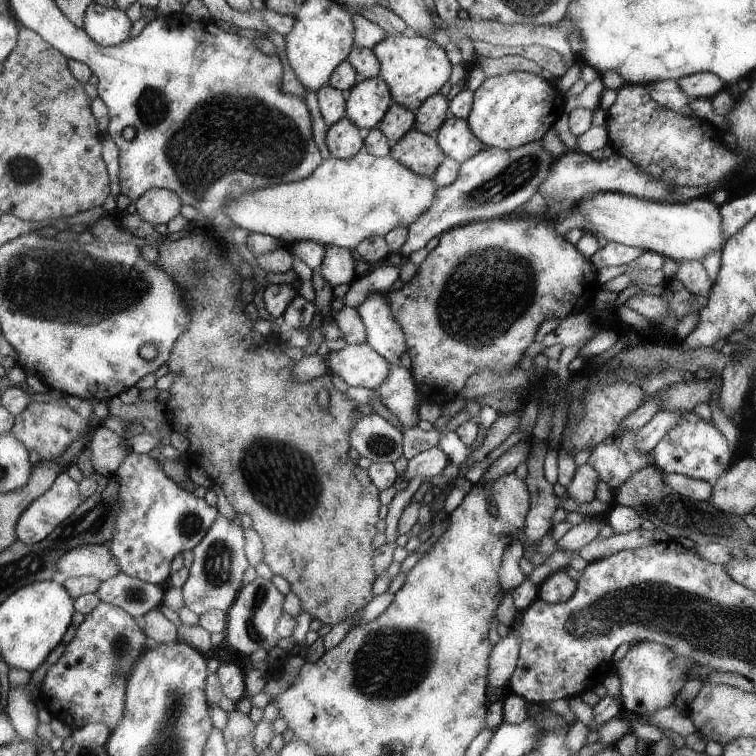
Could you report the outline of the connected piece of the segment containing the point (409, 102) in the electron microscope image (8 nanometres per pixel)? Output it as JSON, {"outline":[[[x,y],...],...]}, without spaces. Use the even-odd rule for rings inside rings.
{"outline":[[[404,34],[402,36],[386,37],[382,42],[376,44],[371,48],[380,62],[380,77],[383,77],[386,84],[392,90],[394,102],[400,106],[404,106],[408,110],[415,113],[422,103],[433,94],[438,93],[438,90],[448,82],[450,76],[450,62],[446,58],[446,52],[442,50],[442,46],[436,44],[434,41],[427,39],[417,34]]]}

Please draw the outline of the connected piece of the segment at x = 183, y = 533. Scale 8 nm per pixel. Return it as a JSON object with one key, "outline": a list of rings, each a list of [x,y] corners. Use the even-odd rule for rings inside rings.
{"outline":[[[127,449],[128,456],[120,464],[120,468],[111,475],[110,478],[116,478],[118,482],[118,498],[122,500],[122,510],[118,512],[116,524],[112,538],[107,543],[110,552],[113,553],[113,559],[117,560],[120,573],[138,578],[152,584],[164,584],[170,574],[170,560],[186,550],[192,550],[198,543],[210,526],[216,520],[219,510],[206,506],[204,500],[196,498],[194,491],[182,488],[176,484],[166,472],[160,462],[152,460],[149,454],[138,454]]]}

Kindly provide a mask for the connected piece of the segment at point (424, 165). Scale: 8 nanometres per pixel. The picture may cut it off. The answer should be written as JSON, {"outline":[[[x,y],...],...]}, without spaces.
{"outline":[[[412,128],[394,144],[389,156],[423,177],[432,177],[444,153],[434,138]]]}

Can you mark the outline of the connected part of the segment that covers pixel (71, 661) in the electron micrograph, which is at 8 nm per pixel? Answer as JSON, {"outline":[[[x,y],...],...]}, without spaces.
{"outline":[[[101,602],[85,615],[62,656],[48,668],[40,697],[52,718],[63,721],[72,731],[90,723],[104,723],[111,733],[125,715],[126,680],[148,648],[147,636],[141,622],[123,608]]]}

